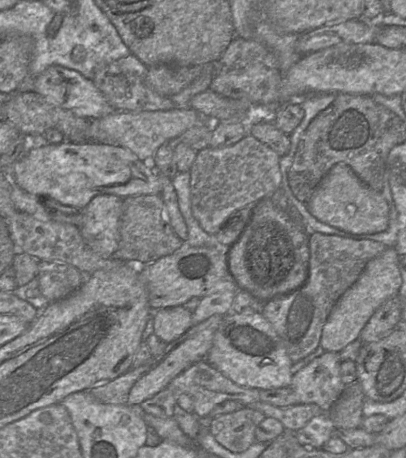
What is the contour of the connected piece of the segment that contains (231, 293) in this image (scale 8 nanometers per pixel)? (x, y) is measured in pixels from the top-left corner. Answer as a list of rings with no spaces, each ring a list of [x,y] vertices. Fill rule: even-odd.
[[[228,279],[211,289],[192,312],[192,326],[197,325],[213,315],[226,315],[231,306],[238,288]]]

